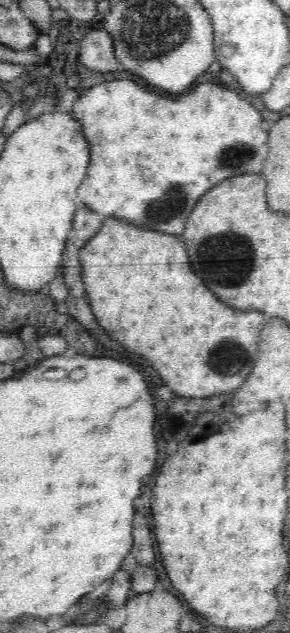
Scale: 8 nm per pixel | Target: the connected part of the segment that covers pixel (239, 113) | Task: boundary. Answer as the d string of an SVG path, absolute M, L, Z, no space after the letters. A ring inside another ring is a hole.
M218 79L211 82L207 81L207 84L201 83L197 88L189 90L187 94L165 96L165 98L161 98L159 94L149 92L149 90L141 88L139 84L135 84L135 82L129 82L129 80L115 80L115 82L107 82L107 84L98 83L90 89L80 92L79 98L71 106L71 113L80 122L80 129L87 144L89 144L89 156L91 156L91 164L89 164L89 170L86 172L87 178L79 186L78 202L87 206L89 210L101 214L101 216L117 216L119 220L127 220L133 226L153 228L155 232L183 234L189 214L193 212L196 202L205 192L219 184L219 182L233 178L233 176L262 174L264 160L269 154L269 133L261 127L264 118L250 104L249 99L245 99L243 95L239 95L234 89L229 89L229 86L220 84Z

